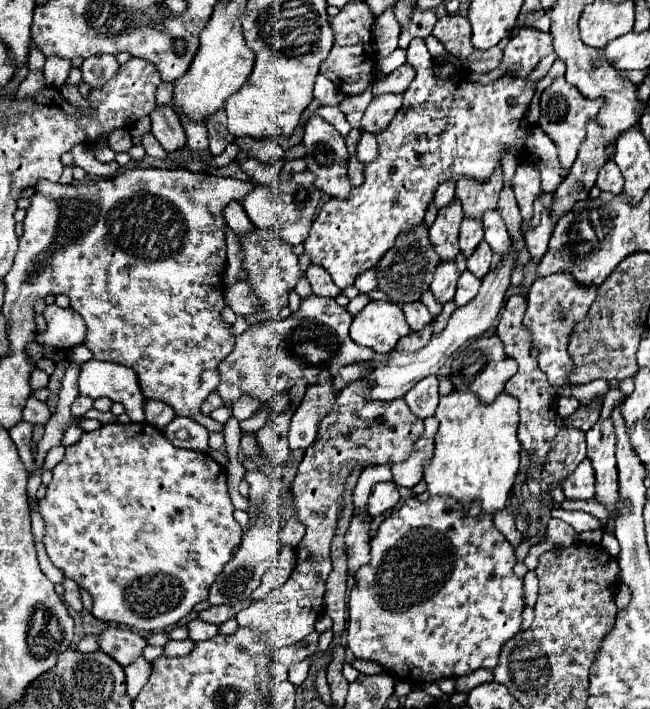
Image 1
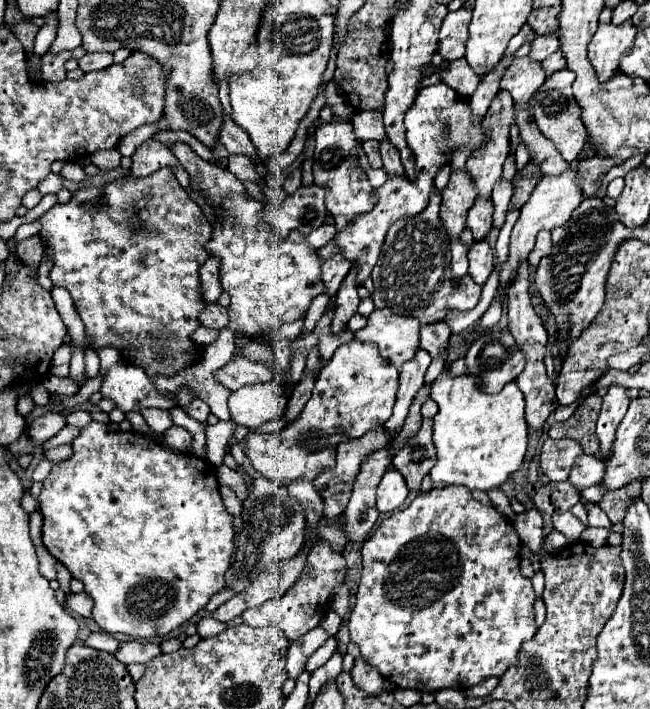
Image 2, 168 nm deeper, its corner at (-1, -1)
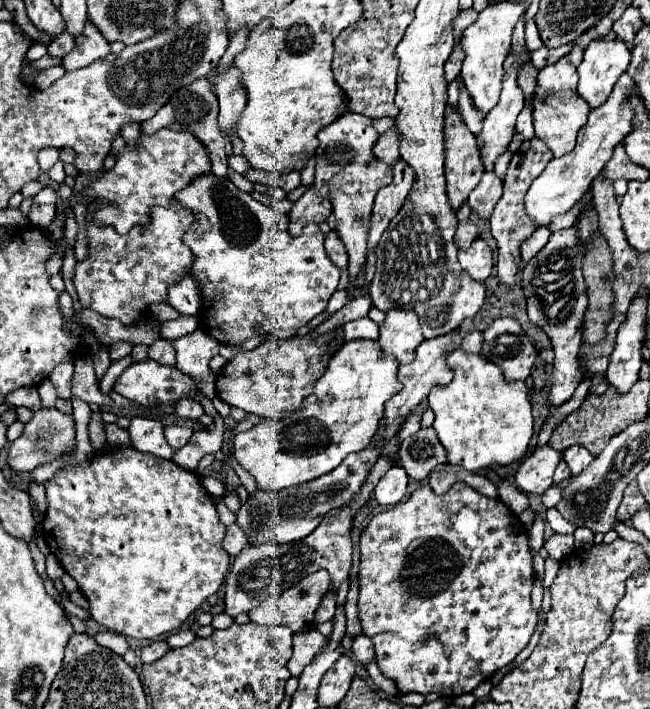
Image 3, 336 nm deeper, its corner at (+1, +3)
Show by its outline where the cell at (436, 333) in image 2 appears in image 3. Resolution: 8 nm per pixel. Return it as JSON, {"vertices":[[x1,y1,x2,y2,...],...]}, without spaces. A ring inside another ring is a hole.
{"vertices":[[456,350,448,356,454,380,446,388,432,390,428,406,434,410,434,430,448,452,448,464,458,464,470,472,490,464,512,464,520,460,534,434,530,386,526,382,506,382,502,368,482,354]]}

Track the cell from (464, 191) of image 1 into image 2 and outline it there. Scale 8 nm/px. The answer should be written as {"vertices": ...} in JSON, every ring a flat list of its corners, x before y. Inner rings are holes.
{"vertices":[[498,92,488,108,488,114,484,116,488,144,480,156,470,156,466,162,466,172,470,174,480,198,490,198,494,184,502,176,502,164,508,158,508,128,512,124,512,108,512,96,508,92]]}

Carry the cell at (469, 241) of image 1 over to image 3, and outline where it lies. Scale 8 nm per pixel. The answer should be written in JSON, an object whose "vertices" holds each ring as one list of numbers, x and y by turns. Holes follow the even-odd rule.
{"vertices":[[484,172,480,184,470,192,468,202,478,218,488,220,500,196,502,196,502,178,496,176,496,172]]}

